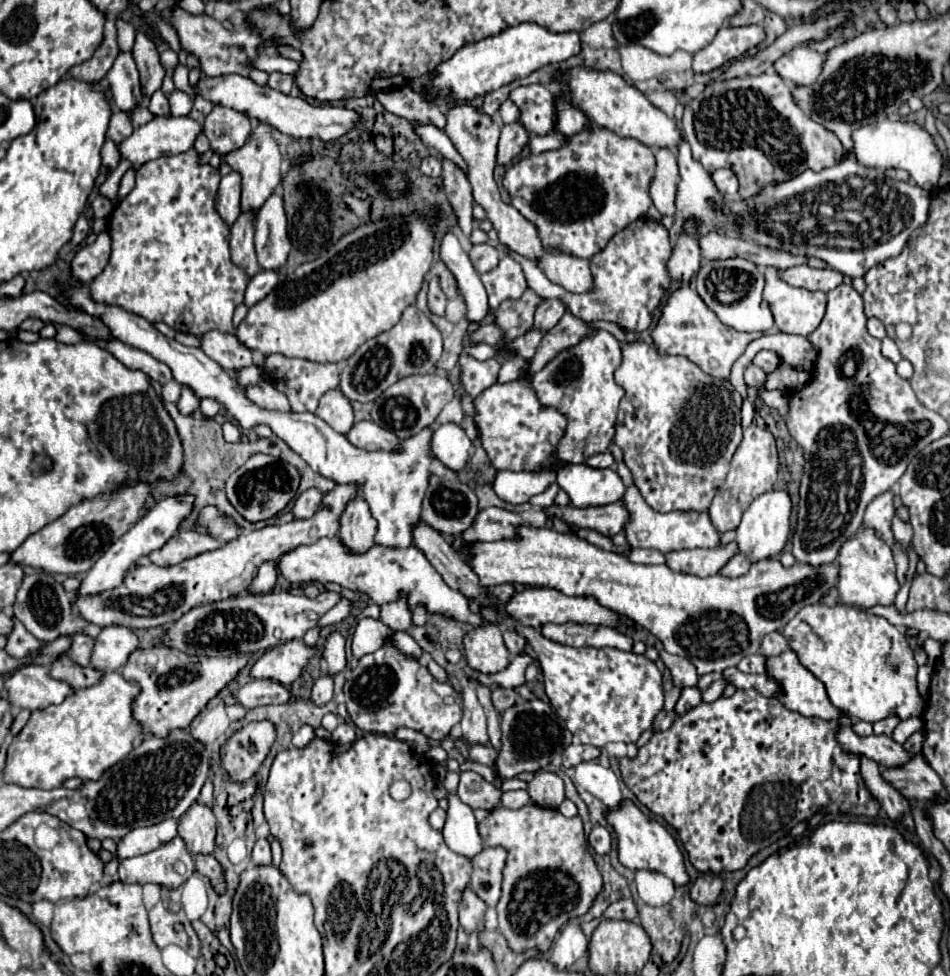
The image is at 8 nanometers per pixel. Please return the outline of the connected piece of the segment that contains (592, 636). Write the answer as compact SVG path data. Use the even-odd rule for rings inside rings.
M548 623L540 629L542 637L548 637L550 641L570 645L570 647L614 647L620 651L632 651L632 637L620 633L614 627L604 625L588 625L588 623L562 623L554 625Z

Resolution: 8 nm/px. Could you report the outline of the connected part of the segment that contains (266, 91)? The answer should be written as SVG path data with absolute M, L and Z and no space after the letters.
M240 75L210 77L206 81L200 79L200 83L196 85L196 93L204 95L204 99L208 99L212 103L220 103L224 107L244 111L246 115L250 115L258 121L266 121L272 127L276 127L280 133L290 135L290 137L308 137L308 139L318 137L322 141L332 141L332 139L342 137L344 133L348 133L354 127L354 123L360 119L354 111L350 111L346 107L312 107L308 101L304 101L300 97L282 95L280 91L272 91L268 85L260 87L260 85L252 83L252 79L240 77Z

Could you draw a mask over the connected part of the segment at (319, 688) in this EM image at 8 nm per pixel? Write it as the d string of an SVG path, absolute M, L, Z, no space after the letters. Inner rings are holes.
M320 675L316 681L314 681L314 687L312 687L312 699L314 703L320 703L320 705L326 705L330 699L332 699L332 689L334 689L334 681L330 675Z

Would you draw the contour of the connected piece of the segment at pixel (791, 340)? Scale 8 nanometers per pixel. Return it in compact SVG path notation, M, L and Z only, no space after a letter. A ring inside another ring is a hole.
M768 333L756 341L752 341L748 345L748 349L744 351L744 355L738 359L738 367L732 367L730 373L730 383L734 385L734 389L746 399L746 383L740 383L744 367L752 363L754 355L762 349L768 351L776 351L784 363L794 365L794 367L814 367L816 359L818 359L818 349L812 345L812 341L808 337L800 337L800 335L784 335L784 333Z

